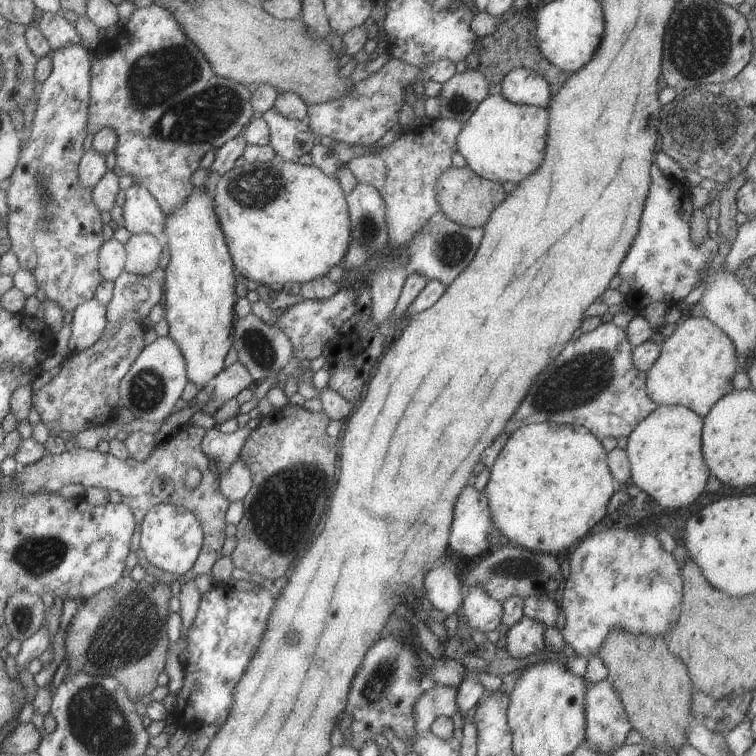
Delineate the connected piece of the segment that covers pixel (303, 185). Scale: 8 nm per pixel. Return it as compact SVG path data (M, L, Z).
M279 155L264 163L243 163L222 174L211 196L213 212L223 233L232 265L247 278L265 286L297 283L324 275L331 266L340 265L349 242L350 220L346 196L339 182L321 169L284 161Z

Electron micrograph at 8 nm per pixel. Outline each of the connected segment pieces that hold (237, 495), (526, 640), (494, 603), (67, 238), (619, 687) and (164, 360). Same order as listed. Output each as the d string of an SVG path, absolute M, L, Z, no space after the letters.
M236 458L224 471L219 472L218 487L228 502L242 500L251 488L252 480L249 469Z
M521 617L506 632L504 650L509 657L524 658L533 652L539 652L546 646L543 643L545 627L536 620Z
M480 588L466 590L459 608L460 617L468 623L469 630L475 629L485 634L499 626L502 604Z
M70 44L53 49L50 53L51 72L41 83L28 142L21 146L20 157L9 176L6 227L11 252L17 257L20 268L30 270L46 299L55 301L67 312L93 298L97 285L102 281L98 271L98 250L104 241L101 237L100 212L93 204L92 189L83 188L78 177L78 164L83 153L81 144L86 136L92 52L81 45Z
M612 630L606 634L603 644L596 654L607 667L606 679L613 685L620 701L623 703L630 728L636 730L649 744L667 751L673 748L679 750L685 742L687 727L692 722L692 694L693 686L689 682L689 674L681 660L669 652L662 636L632 635L631 633Z
M168 336L157 337L154 342L140 350L119 381L120 407L130 410L134 418L147 422L161 422L172 413L173 406L179 400L187 381L186 364L176 342Z

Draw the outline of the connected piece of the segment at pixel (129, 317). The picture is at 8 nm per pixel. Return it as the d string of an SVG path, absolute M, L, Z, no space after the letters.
M155 267L148 275L121 272L112 282L112 297L106 304L106 322L112 325L126 321L139 322L161 298L165 268Z

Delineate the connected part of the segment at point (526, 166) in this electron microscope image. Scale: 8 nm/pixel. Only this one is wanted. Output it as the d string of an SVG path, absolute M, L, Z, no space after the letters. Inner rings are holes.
M500 93L489 95L479 102L473 114L462 123L456 138L457 152L477 176L498 183L509 181L516 185L543 162L547 116L547 108L513 104Z

